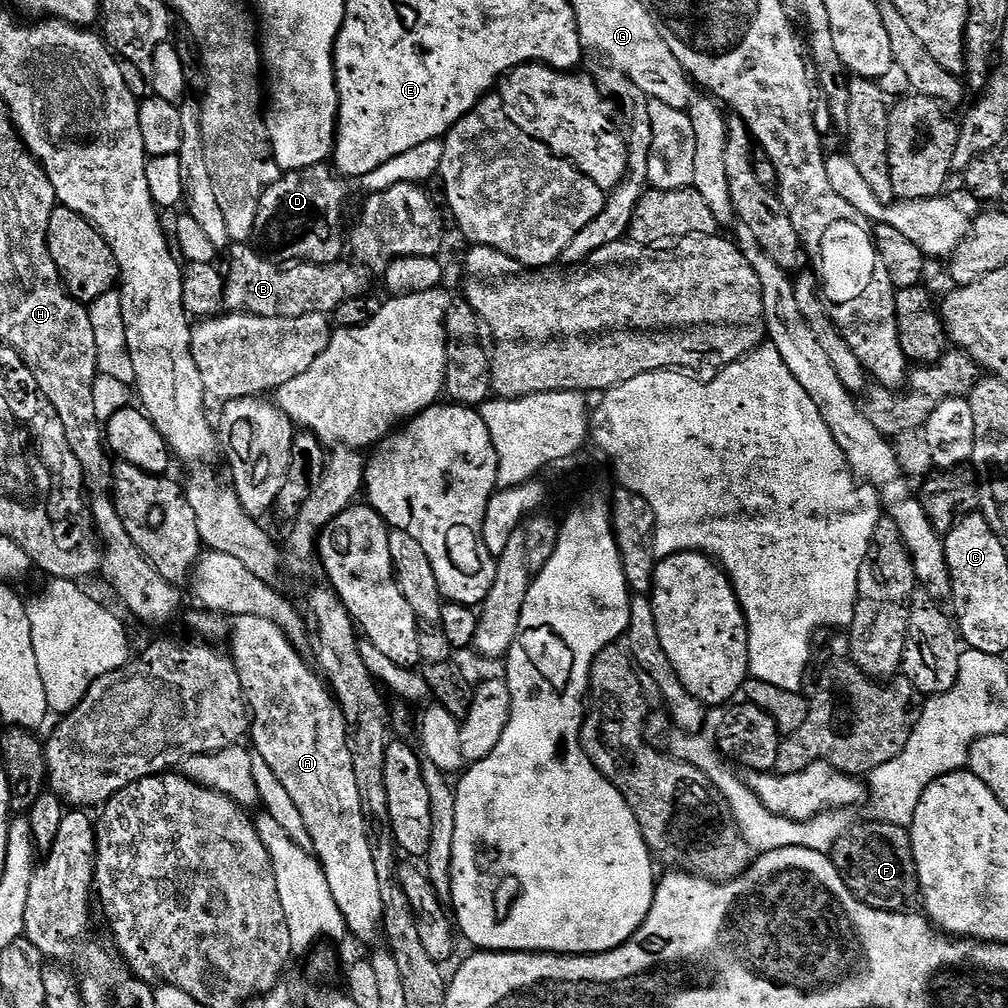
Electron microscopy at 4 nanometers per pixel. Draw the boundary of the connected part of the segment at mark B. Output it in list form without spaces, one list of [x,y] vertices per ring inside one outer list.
[[[235,243],[230,250],[232,261],[227,272],[227,307],[233,313],[248,313],[266,318],[302,318],[308,314],[328,316],[339,310],[343,304],[356,300],[368,292],[369,273],[355,262],[334,264],[302,264],[299,262],[281,266],[265,258],[248,244]]]

